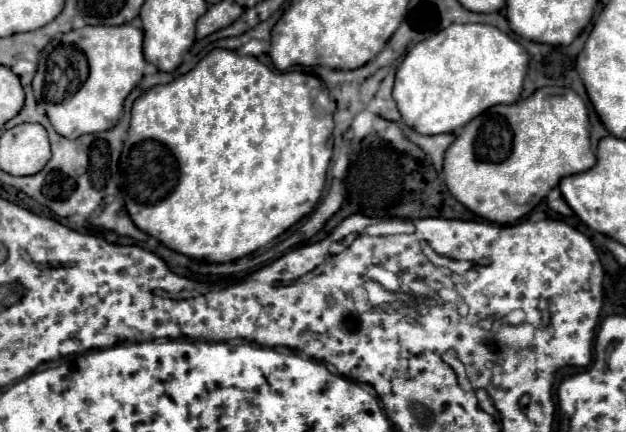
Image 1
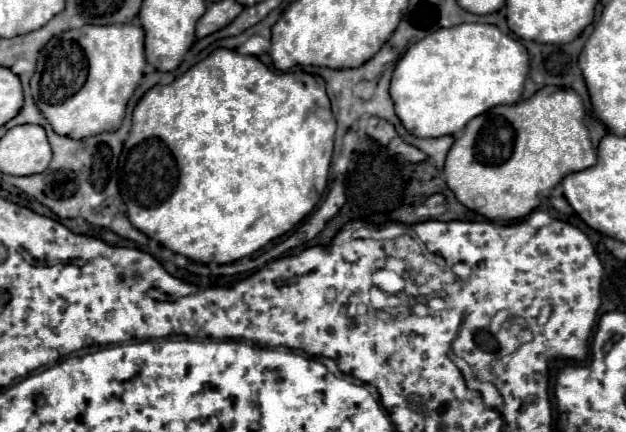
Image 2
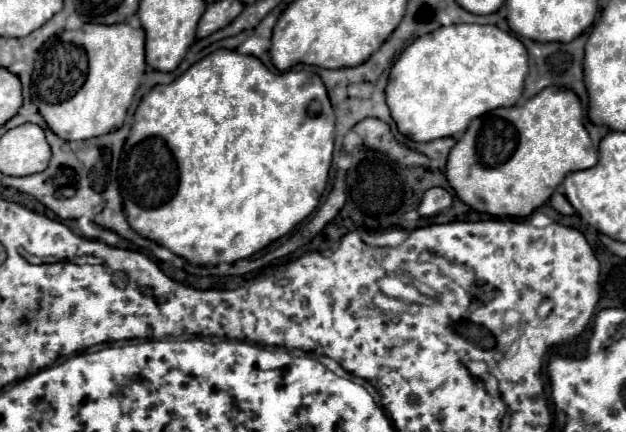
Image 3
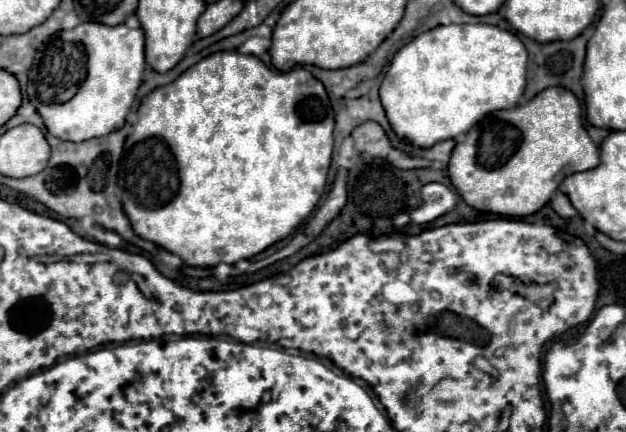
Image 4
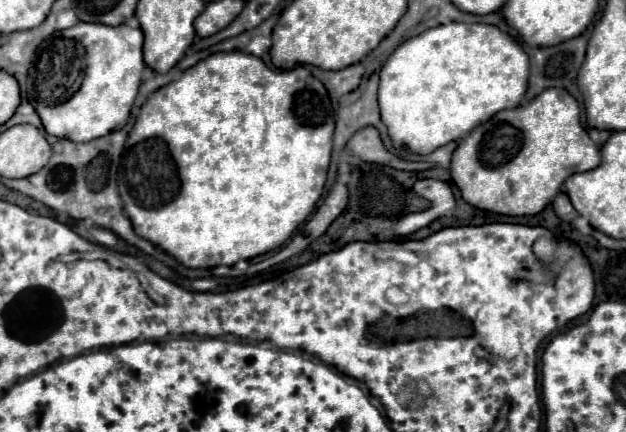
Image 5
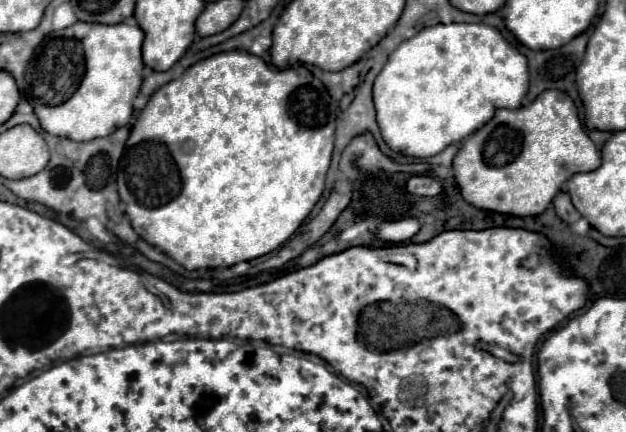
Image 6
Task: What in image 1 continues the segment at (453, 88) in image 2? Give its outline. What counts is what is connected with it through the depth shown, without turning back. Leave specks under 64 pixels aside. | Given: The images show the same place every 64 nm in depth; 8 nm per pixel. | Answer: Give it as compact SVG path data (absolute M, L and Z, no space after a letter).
M452 24L446 30L418 42L408 50L406 58L396 70L396 80L392 96L398 104L398 112L406 126L414 128L418 134L444 134L468 124L480 112L496 104L514 104L520 98L522 82L528 72L528 52L522 44L512 40L508 34L500 32L496 26L488 24Z

